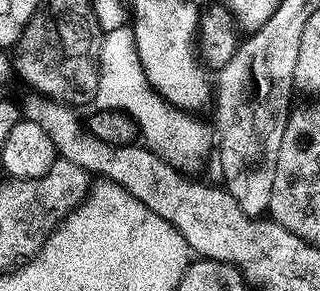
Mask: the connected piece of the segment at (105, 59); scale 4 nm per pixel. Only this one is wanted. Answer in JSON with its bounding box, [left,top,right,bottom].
[94,25,214,175]

